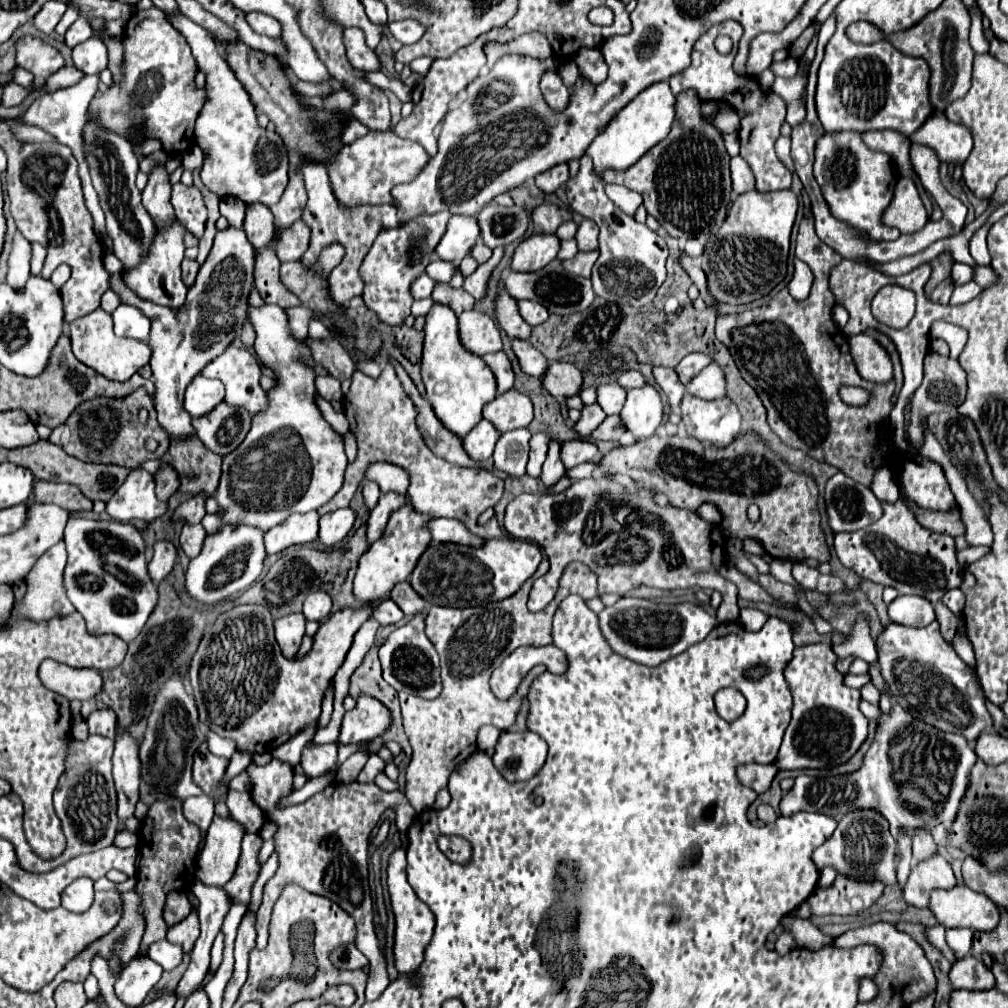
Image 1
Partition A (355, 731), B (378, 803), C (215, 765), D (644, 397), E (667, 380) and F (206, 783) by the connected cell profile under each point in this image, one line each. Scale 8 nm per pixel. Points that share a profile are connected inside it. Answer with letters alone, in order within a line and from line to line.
A
B
C F
D
E

